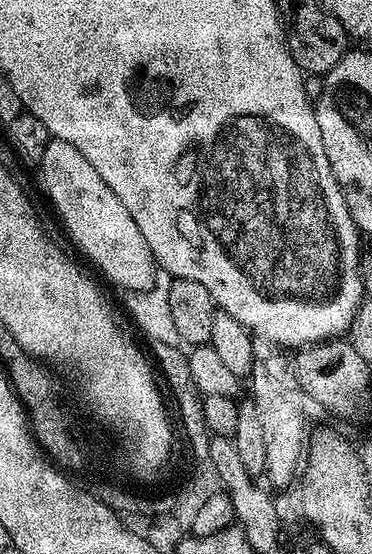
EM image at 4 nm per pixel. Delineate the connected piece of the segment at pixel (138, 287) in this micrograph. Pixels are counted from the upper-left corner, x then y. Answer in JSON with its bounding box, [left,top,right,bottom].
[38,138,158,292]

